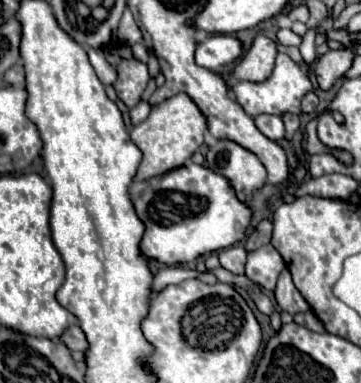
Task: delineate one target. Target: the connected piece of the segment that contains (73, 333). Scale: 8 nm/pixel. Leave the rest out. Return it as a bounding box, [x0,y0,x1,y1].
[61,326,87,352]

